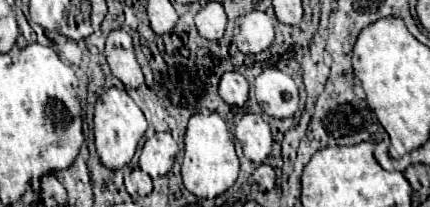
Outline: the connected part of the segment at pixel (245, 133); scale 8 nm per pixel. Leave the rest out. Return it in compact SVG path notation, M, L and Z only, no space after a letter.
M244 114L234 130L236 140L242 144L242 152L254 164L262 164L270 150L270 126L260 114Z

